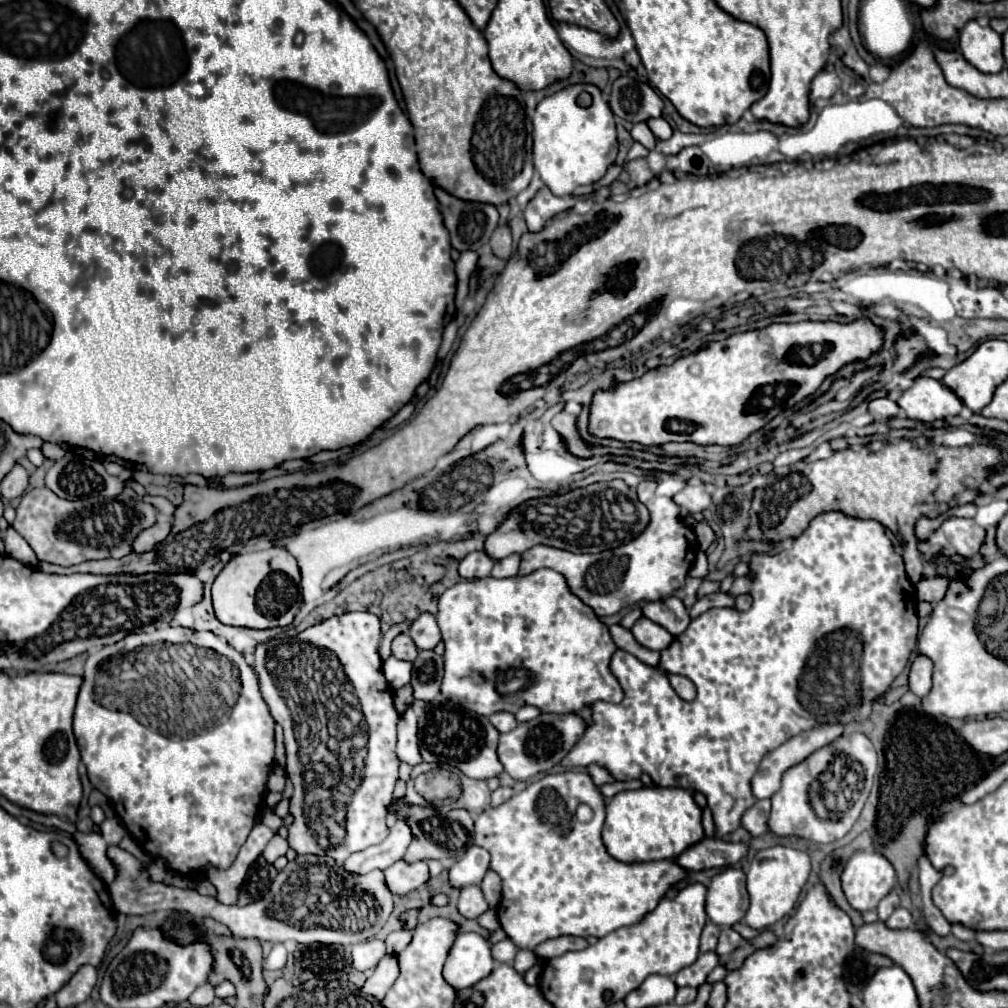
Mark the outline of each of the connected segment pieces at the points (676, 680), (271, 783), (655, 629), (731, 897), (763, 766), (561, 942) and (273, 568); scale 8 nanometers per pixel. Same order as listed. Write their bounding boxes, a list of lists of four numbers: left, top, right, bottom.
[[666,673,696,701],[268,770,287,792],[630,617,674,651],[706,869,748,927],[752,725,844,799],[534,937,588,959],[212,547,300,629]]

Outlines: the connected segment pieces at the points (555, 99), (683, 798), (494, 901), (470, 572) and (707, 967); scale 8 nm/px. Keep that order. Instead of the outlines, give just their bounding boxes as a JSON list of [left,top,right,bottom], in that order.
[[534,85,618,195],[602,787,704,863],[482,869,502,909],[458,551,494,579],[674,951,718,987]]

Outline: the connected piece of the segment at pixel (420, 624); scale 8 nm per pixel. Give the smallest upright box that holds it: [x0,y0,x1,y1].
[406,613,440,649]

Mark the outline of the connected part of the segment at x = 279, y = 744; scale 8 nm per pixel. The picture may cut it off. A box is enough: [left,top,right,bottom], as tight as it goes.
[276,725,286,765]

